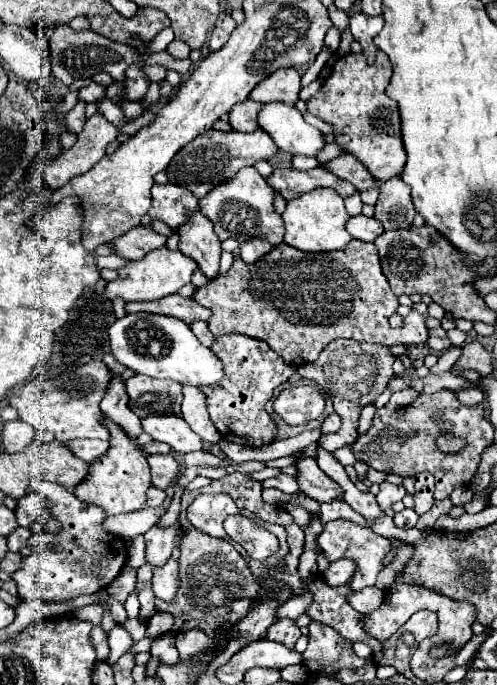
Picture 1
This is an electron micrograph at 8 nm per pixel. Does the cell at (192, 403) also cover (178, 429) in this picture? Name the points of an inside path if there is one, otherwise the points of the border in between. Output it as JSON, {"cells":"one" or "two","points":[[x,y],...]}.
{"cells":"two","points":[[183,418],[190,426],[190,429],[203,439],[203,442]]}

